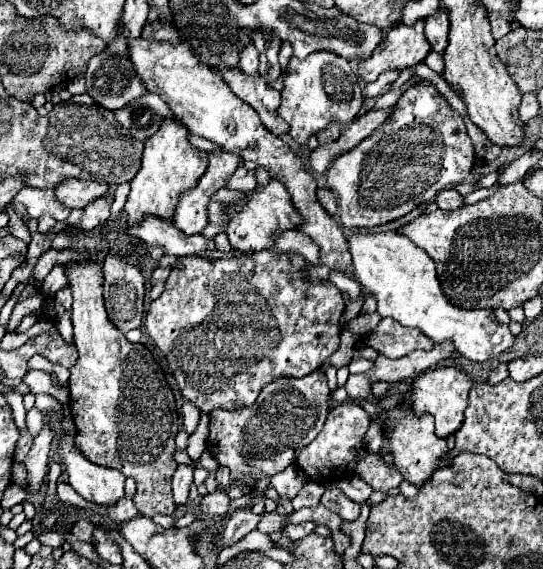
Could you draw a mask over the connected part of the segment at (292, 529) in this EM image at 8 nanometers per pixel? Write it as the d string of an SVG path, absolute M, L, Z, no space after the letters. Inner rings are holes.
M302 522L302 524L288 524L284 530L288 532L290 540L296 542L296 540L302 540L302 538L306 538L308 534L312 534L314 528L316 528L316 522Z

